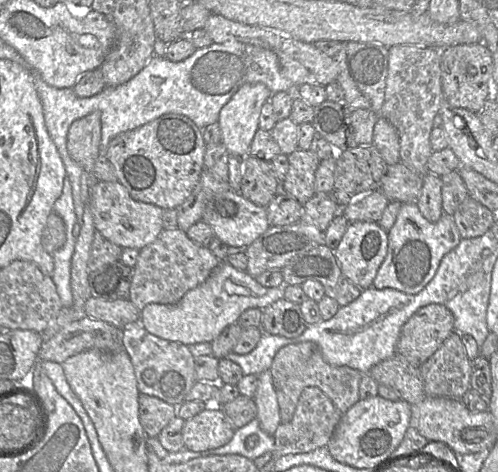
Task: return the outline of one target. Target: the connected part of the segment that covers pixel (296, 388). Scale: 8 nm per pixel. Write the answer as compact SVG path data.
M314 342L289 344L278 350L270 367L270 372L283 424L290 422L293 418L298 399L307 387L319 388L341 413L345 413L360 400L359 384L363 373L348 366L330 365L324 360L319 346Z

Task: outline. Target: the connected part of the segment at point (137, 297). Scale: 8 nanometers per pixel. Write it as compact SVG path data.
M180 228L163 229L157 238L139 250L139 256L133 267L133 277L130 285L131 301L140 311L149 304L174 304L186 292L203 283L220 263L208 247L193 242Z

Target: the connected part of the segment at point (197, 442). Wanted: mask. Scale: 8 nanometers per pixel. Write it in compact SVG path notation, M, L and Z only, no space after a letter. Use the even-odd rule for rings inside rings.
M220 406L205 408L184 422L182 439L185 450L202 452L224 446L232 439L236 429Z

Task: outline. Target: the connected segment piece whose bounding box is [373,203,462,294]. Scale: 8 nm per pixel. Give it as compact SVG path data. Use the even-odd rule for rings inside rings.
M402 203L396 221L388 231L388 249L373 281L376 289L393 288L407 294L420 292L435 276L442 258L454 249L460 242L461 236L451 215L443 213L440 219L431 223L426 220L414 203Z

